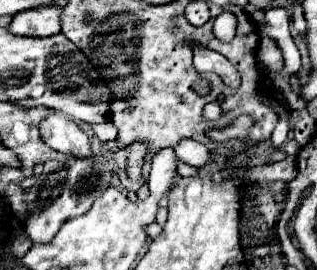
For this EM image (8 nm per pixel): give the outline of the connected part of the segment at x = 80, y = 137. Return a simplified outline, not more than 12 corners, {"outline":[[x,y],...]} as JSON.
{"outline":[[61,112],[41,120],[41,138],[61,154],[89,156],[87,134]]}

